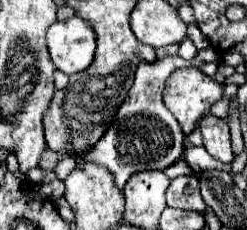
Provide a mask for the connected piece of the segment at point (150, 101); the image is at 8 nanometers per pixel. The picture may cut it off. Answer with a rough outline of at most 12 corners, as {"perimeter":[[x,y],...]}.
{"perimeter":[[178,55],[142,61],[116,121],[88,153],[118,189],[182,159],[162,103]]}

